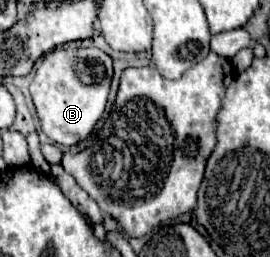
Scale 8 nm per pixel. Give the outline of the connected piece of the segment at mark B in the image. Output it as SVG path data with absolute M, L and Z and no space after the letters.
M55 48L47 52L29 86L43 132L61 146L77 146L87 140L105 112L113 60L99 48Z

